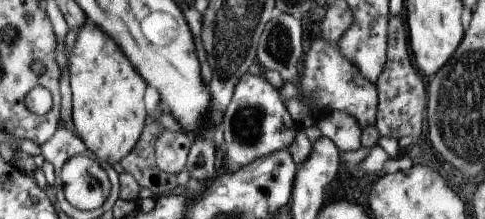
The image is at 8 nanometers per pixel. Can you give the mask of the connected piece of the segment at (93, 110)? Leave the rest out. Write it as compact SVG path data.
M84 24L76 31L68 63L74 133L97 159L112 166L127 156L140 139L147 116L142 101L146 85L120 49L96 25Z

